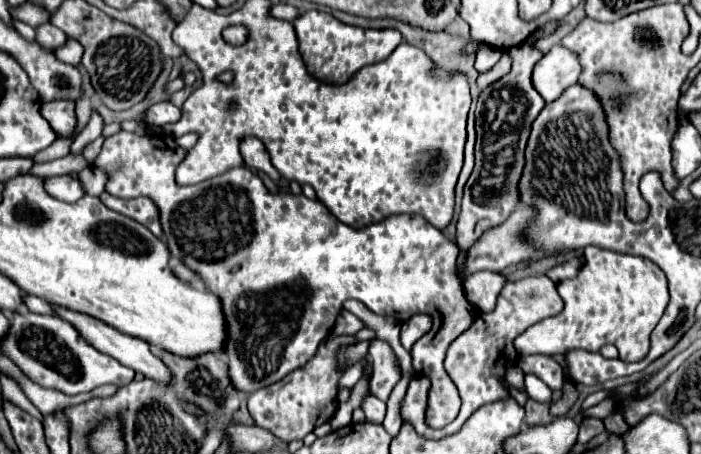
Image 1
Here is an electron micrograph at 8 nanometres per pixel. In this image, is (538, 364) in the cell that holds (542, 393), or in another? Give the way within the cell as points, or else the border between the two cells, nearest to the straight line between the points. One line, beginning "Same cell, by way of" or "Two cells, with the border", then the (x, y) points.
Two cells, with the border (525, 373), (536, 374), (536, 376), (538, 376), (538, 378), (540, 378), (542, 382), (545, 382), (553, 391)

